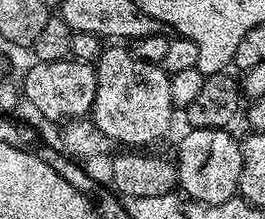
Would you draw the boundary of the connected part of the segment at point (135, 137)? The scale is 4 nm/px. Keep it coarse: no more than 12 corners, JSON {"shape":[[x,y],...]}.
{"shape":[[124,45],[95,64],[90,118],[148,149],[172,127],[172,80]]}

